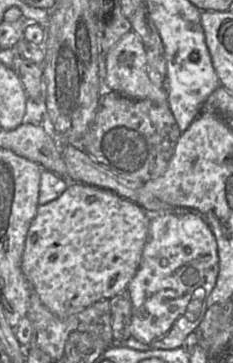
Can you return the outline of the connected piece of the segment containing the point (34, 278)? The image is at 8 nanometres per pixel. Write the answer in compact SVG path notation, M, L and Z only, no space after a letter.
M81 182L71 183L57 199L39 205L37 214L32 221L27 233L25 248L21 260L21 270L31 285L32 292L36 293L41 302L56 316L66 318L101 300L109 300L112 297L126 291L128 284L134 277L142 257L142 251L148 236L149 220L147 212L138 204L119 196L118 194L93 185Z

